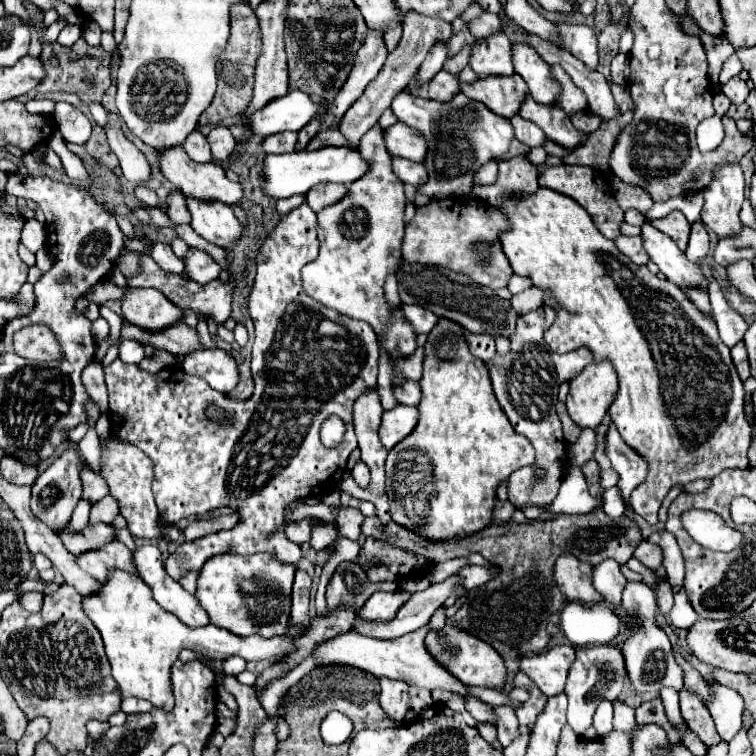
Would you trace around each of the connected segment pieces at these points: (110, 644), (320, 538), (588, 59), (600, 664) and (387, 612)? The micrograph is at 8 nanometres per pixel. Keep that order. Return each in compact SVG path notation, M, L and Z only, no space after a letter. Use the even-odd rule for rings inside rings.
M120 570L108 572L108 582L100 594L84 598L84 612L102 634L112 676L118 682L122 696L148 700L154 708L164 712L170 712L174 706L170 668L174 660L178 660L182 648L198 650L214 660L234 654L244 656L246 660L280 660L280 656L284 656L284 652L288 652L294 644L294 638L288 636L274 636L272 640L262 636L232 636L232 632L216 628L214 624L208 624L208 628L186 628L180 620L176 620L176 616L164 612L164 608L156 604L152 590L144 584L144 580Z
M314 520L312 524L312 536L310 536L310 546L314 550L324 550L328 544L332 544L336 538L336 522L322 522Z
M560 24L560 38L564 40L564 48L582 60L590 70L598 66L598 40L596 32L588 26L574 26L574 24Z
M614 644L576 650L576 660L570 668L566 682L566 698L568 698L568 724L578 736L582 736L592 726L592 716L602 700L614 702L620 696L624 682L626 682L624 658Z
M404 590L374 592L368 598L368 604L364 604L364 612L360 612L360 618L388 622L388 620L392 620L398 614L398 610L408 602L410 596L412 594L404 592Z

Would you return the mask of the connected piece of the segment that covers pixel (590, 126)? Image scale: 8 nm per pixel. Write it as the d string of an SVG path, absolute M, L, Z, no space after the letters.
M584 110L584 112L578 112L578 114L574 114L572 118L572 124L582 132L582 134L592 134L598 126L600 126L600 116L596 116L596 114L592 114L592 112L588 112L588 110Z

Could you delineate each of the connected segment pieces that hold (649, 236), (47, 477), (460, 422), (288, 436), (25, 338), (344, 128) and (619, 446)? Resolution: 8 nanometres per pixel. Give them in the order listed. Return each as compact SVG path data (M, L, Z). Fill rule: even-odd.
M650 222L642 224L642 236L644 236L644 248L648 256L658 264L660 272L670 280L672 284L678 284L680 288L698 288L708 292L708 280L702 274L700 266L696 262L690 262L684 252L668 240L660 230L656 230Z
M68 448L66 452L62 452L62 456L52 464L48 466L40 476L38 480L32 484L32 500L30 500L30 508L32 508L32 514L42 520L52 532L62 532L68 522L70 522L70 516L80 500L80 494L82 494L82 482L80 482L80 468L82 468L84 460L82 456L78 454L76 448Z
M440 318L438 326L428 334L420 386L422 402L418 404L418 426L412 436L406 436L390 450L386 460L386 484L400 484L400 502L396 502L396 494L390 494L392 520L432 542L466 538L490 526L498 486L506 482L514 470L534 464L534 448L528 438L512 432L508 418L500 412L500 404L496 404L496 396L492 396L488 368L470 354L460 324Z
M306 204L286 214L284 220L280 220L272 236L262 244L258 252L258 258L256 258L258 274L248 300L248 310L256 328L254 368L252 368L254 394L250 400L226 402L220 392L212 390L204 380L196 376L188 376L178 366L168 366L158 374L148 374L138 366L124 364L118 358L112 364L104 366L108 400L110 400L108 416L112 422L112 434L132 442L144 454L148 454L148 458L154 462L152 492L154 492L160 514L168 522L178 522L190 514L202 514L218 506L230 506L242 516L240 524L232 530L222 530L192 542L182 542L182 544L196 544L196 546L178 546L178 550L166 560L166 572L176 580L190 570L200 570L208 558L216 554L226 554L226 552L246 554L246 556L256 552L272 552L272 556L276 556L278 560L296 564L302 558L300 546L292 544L284 536L284 530L270 534L272 530L280 528L284 520L282 508L288 502L304 500L310 496L320 498L336 490L346 472L348 456L358 446L354 426L352 426L352 406L358 396L376 388L380 344L368 324L350 328L350 318L330 310L326 318L324 316L326 312L318 310L318 302L304 292L300 268L312 262L316 256L318 256L316 214ZM322 344L328 344L328 362L322 354L322 348L320 348ZM210 406L224 410L228 422L222 424L218 420L210 420L206 416L206 410ZM328 416L338 416L346 426L346 434L336 448L326 448L320 442L320 424Z
M32 324L14 334L14 350L22 358L52 362L62 358L62 348L54 332L44 324Z
M410 12L406 18L404 18L404 34L402 34L402 40L400 44L394 48L394 52L388 54L386 58L386 64L382 66L380 74L368 84L368 88L364 90L364 94L348 108L348 112L344 114L342 118L342 124L340 124L340 132L352 140L352 144L358 144L360 138L378 122L380 114L390 108L392 100L396 94L400 94L402 90L406 90L408 82L414 78L414 74L418 72L420 64L424 62L428 50L442 42L442 40L448 40L452 36L452 26L450 24L444 24L442 20L432 20L432 18L426 18L426 16L416 16L416 12Z
M610 426L606 436L606 456L620 476L620 496L624 498L626 508L630 508L630 494L638 484L644 482L648 474L648 464L644 464L644 460L640 460L640 456L636 456L636 452L632 452L628 444L624 444L624 440L620 440L620 434L614 426Z

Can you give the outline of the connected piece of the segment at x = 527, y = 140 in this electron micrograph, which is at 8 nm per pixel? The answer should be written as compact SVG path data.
M514 116L510 122L512 122L512 126L514 126L516 138L518 138L522 144L526 144L528 148L544 146L546 136L544 136L544 132L540 132L540 128L536 128L536 124L532 124L530 120L524 120L522 116Z

